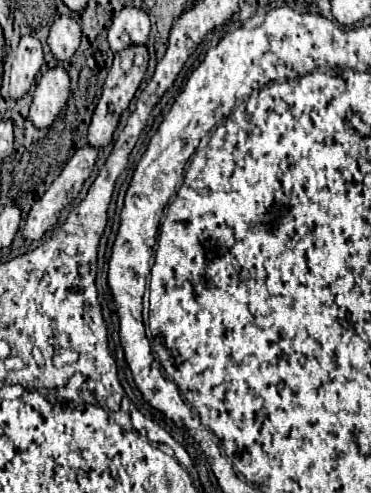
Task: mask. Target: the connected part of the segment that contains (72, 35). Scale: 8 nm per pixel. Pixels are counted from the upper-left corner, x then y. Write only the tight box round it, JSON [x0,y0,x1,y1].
[48,16,80,64]

